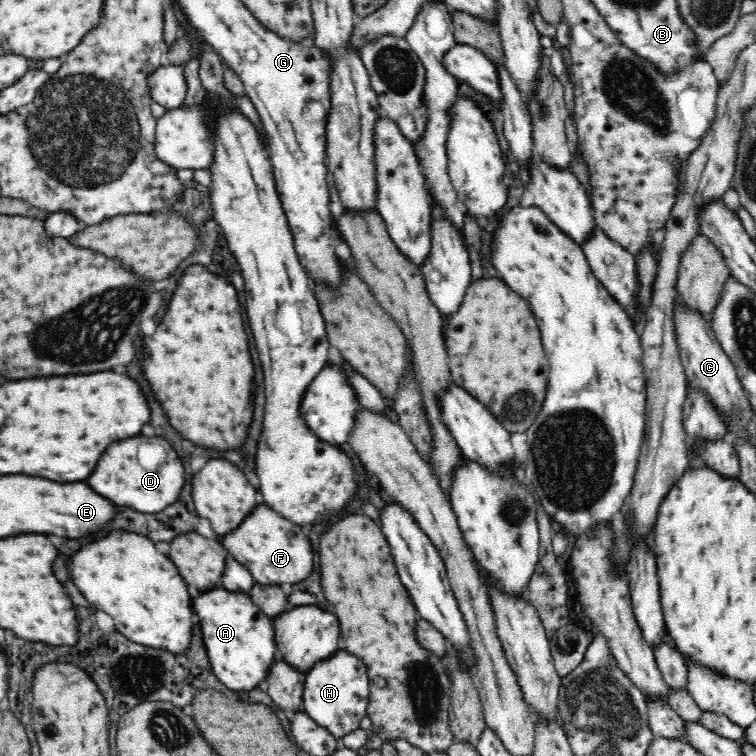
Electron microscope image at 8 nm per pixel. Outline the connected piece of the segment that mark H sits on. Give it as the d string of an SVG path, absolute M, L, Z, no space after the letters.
M336 652L336 656L314 664L314 668L306 674L304 684L303 712L318 726L328 730L341 740L349 732L359 728L358 724L365 717L370 692L368 676L364 672L364 664L356 656L346 652Z

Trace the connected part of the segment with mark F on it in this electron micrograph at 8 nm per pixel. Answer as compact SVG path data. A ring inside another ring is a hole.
M258 506L256 512L222 542L233 558L248 568L260 584L298 584L310 578L314 570L314 550L308 536L300 526L284 520L266 506Z

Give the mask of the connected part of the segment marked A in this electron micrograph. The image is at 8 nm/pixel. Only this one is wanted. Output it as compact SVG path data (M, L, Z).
M223 587L204 592L194 606L212 670L220 683L233 695L265 688L270 670L279 658L272 620L260 612L249 595L228 592Z

